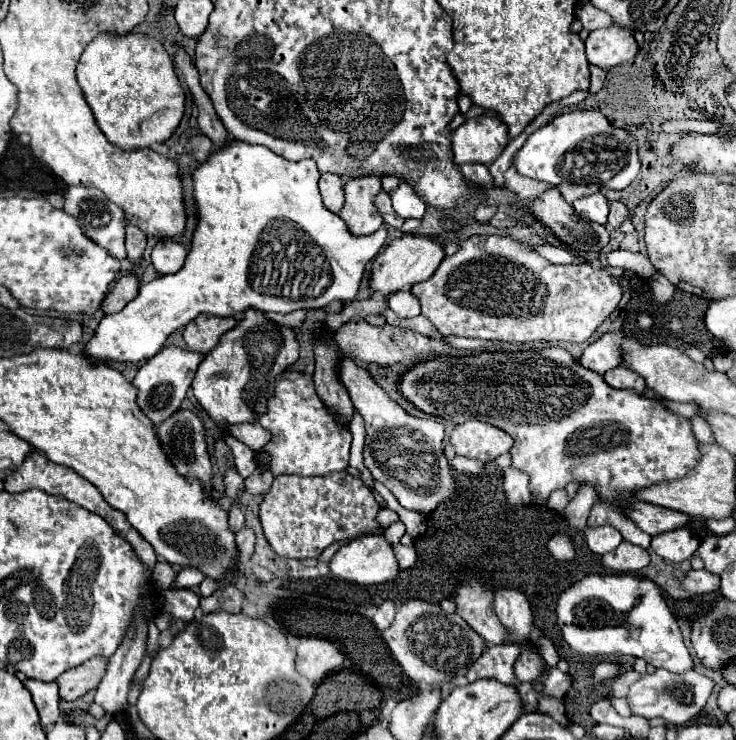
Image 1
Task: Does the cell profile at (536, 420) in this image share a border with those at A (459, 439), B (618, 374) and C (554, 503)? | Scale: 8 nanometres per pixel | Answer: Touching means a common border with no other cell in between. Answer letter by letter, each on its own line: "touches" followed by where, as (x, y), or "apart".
A: touches (493, 425)
B: touches (620, 388)
C: touches (552, 493)

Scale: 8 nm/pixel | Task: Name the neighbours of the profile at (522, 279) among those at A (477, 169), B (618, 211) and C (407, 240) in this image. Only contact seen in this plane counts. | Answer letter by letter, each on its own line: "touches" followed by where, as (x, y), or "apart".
A: apart
B: apart
C: touches (431, 274)

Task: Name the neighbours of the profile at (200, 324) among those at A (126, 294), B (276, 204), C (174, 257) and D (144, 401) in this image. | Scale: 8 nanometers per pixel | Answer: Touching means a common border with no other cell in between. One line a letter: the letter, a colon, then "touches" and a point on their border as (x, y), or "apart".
A: apart
B: touches (208, 314)
C: apart
D: touches (194, 351)

